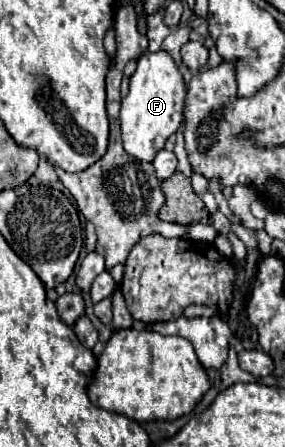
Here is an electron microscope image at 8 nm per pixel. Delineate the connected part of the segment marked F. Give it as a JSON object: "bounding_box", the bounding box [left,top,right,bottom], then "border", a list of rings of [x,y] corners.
{"bounding_box":[119,50,185,162],"border":[[[159,50],[153,54],[143,54],[135,74],[131,76],[129,94],[123,98],[119,114],[123,148],[129,156],[141,162],[153,162],[157,152],[165,146],[167,138],[175,134],[183,122],[185,94],[185,80],[169,52]]]}

